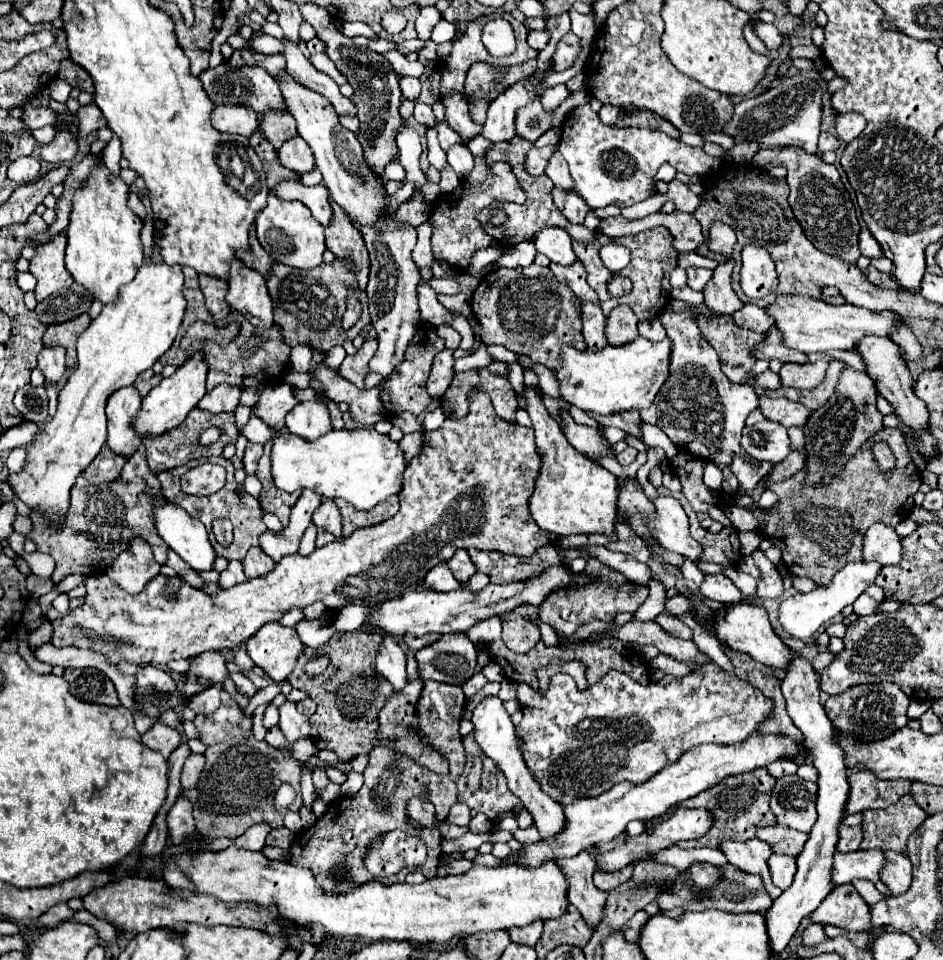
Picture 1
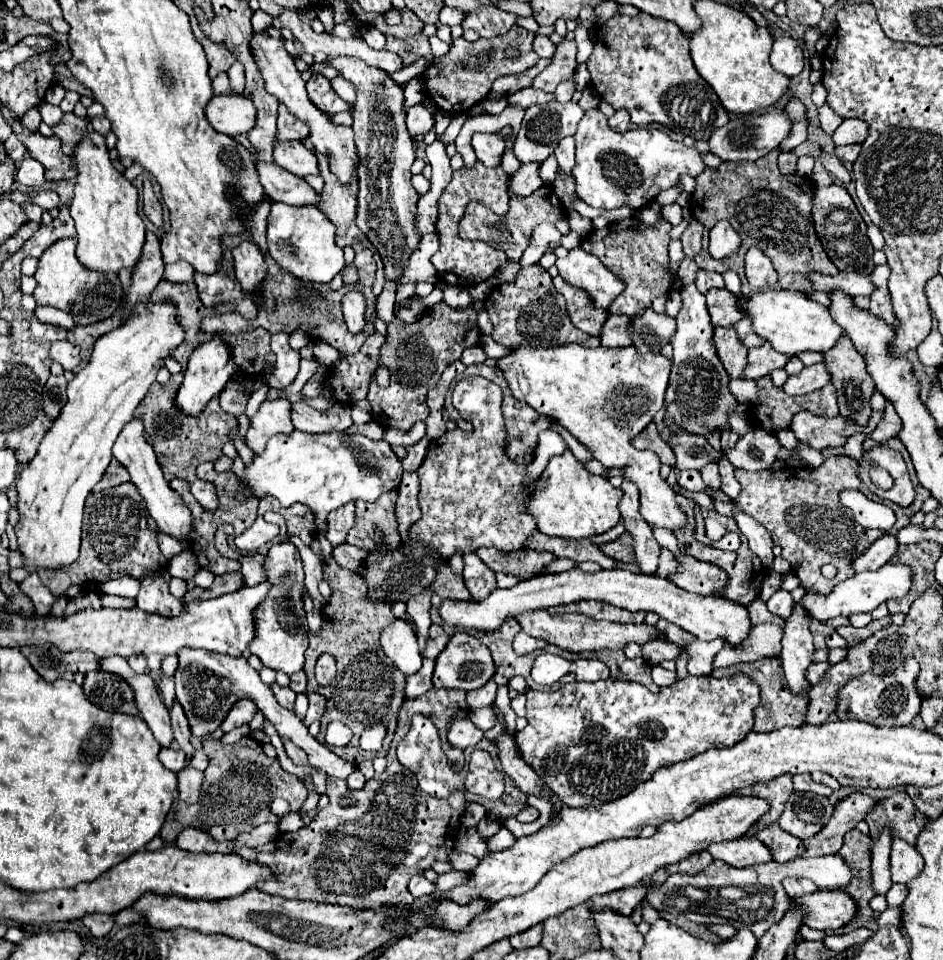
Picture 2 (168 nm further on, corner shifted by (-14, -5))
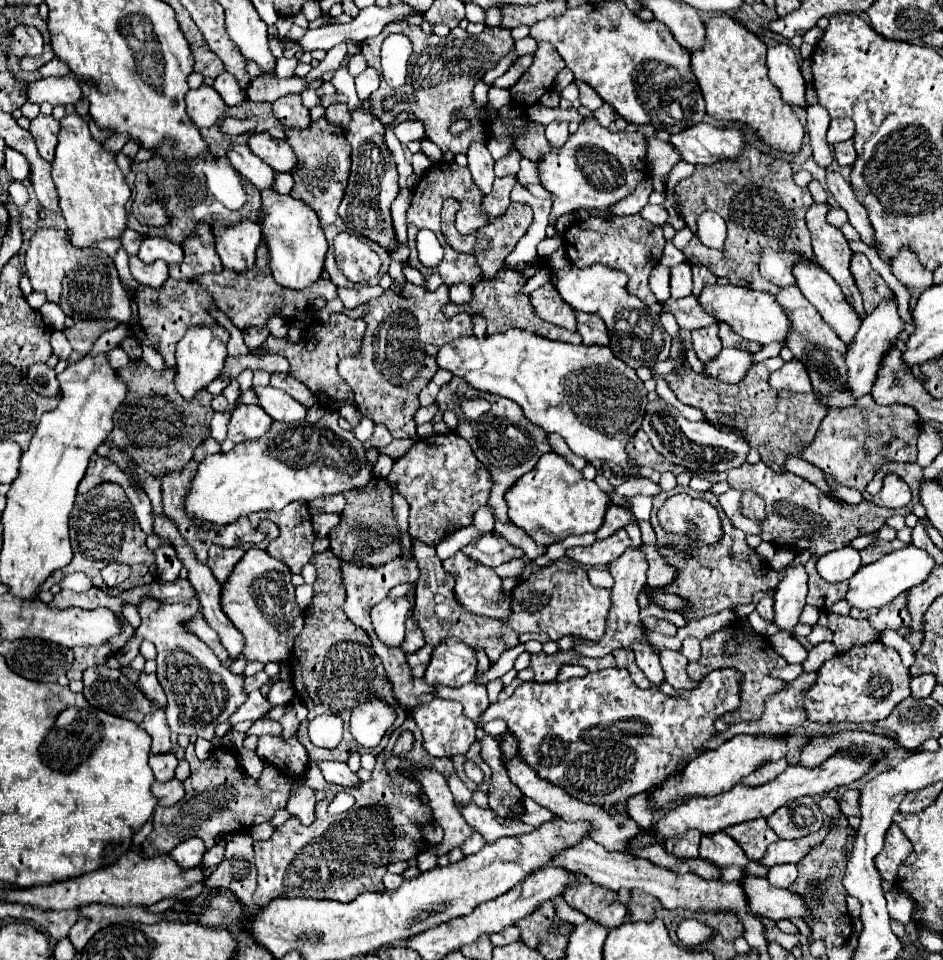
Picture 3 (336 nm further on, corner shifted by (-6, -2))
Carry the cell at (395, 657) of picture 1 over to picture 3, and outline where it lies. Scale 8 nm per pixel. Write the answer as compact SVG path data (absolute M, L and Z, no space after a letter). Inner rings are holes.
M385 598L371 610L373 630L377 640L381 640L387 648L401 648L405 640L405 620L411 610L411 602L407 598L391 600Z

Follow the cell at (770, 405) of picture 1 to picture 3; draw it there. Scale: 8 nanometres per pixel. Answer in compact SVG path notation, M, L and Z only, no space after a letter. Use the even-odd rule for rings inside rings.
M867 394L849 408L831 408L809 446L803 448L803 458L823 472L833 474L841 484L865 492L867 482L877 468L889 460L915 462L917 460L919 416L917 410L903 404L879 406Z

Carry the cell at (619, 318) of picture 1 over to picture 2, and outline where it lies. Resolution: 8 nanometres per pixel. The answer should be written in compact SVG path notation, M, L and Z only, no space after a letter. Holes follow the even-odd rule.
M607 315L603 323L603 333L599 335L603 347L629 347L631 339L627 335L629 327L629 317L627 315Z

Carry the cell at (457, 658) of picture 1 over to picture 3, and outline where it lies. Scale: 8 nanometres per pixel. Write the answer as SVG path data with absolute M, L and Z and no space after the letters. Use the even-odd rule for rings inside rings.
M447 636L433 650L425 682L431 686L463 686L475 680L477 654L475 648L455 636Z

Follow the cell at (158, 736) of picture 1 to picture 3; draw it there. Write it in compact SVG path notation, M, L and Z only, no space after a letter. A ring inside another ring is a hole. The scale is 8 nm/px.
M165 752L165 754L151 754L149 756L149 766L155 774L155 778L159 782L163 780L171 780L175 776L175 768L177 768L177 756L173 752Z

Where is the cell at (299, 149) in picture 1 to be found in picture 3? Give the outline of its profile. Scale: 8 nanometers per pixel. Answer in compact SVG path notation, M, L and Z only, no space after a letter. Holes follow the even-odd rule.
M269 132L251 134L249 148L277 172L291 172L291 168L297 164L293 148L285 140L275 140Z

